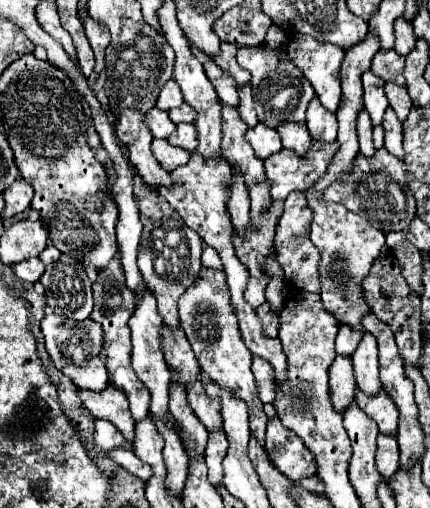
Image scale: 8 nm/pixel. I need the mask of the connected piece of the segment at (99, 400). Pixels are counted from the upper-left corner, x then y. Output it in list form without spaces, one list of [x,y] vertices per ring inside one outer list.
[[[107,385],[109,389],[101,391],[101,393],[93,393],[93,391],[79,391],[79,397],[83,401],[83,405],[91,411],[93,417],[97,419],[107,419],[111,421],[121,433],[123,437],[133,443],[135,437],[135,421],[129,413],[129,403],[123,391]]]

